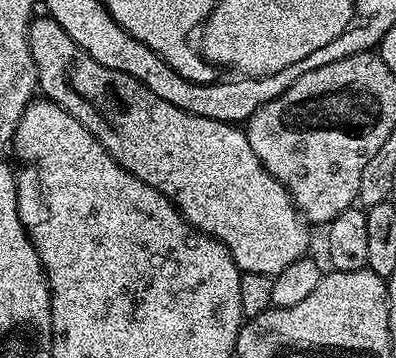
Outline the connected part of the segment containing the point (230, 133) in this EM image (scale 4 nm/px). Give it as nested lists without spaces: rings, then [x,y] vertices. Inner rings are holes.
[[[40,16],[40,20],[39,17],[32,19],[31,30],[27,33],[29,50],[39,71],[38,91],[73,114],[73,118],[77,118],[77,122],[81,122],[81,126],[85,126],[85,130],[89,130],[93,138],[105,146],[107,153],[121,167],[170,198],[192,228],[225,245],[240,273],[276,276],[291,262],[308,255],[307,247],[311,244],[311,236],[307,233],[308,221],[300,215],[286,186],[273,178],[273,174],[269,174],[269,170],[265,170],[253,154],[242,127],[189,114],[165,102],[165,98],[157,98],[157,94],[153,94],[153,90],[137,78],[121,74],[121,70],[109,70],[109,66],[101,66],[97,58],[89,58],[89,54],[85,54],[85,50],[81,50],[81,46],[77,46],[77,42],[73,42],[73,38],[69,38],[69,34],[65,34],[65,30],[61,30],[50,16]]]

